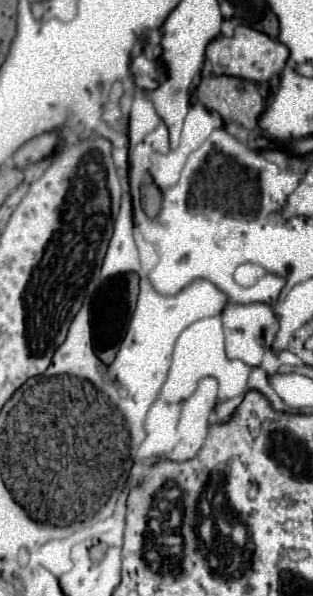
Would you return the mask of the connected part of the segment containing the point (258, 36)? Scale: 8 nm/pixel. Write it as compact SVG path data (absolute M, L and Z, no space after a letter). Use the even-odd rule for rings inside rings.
M236 27L232 37L216 37L206 47L206 59L212 63L212 71L216 75L234 75L248 81L268 81L274 73L280 73L286 59L288 59L288 47L280 43L278 39L268 37L266 33L260 33L250 27Z

